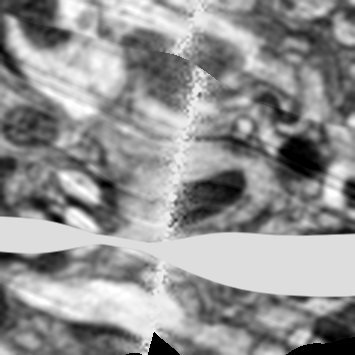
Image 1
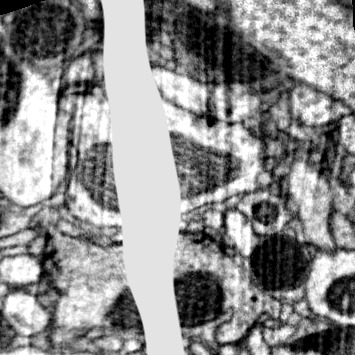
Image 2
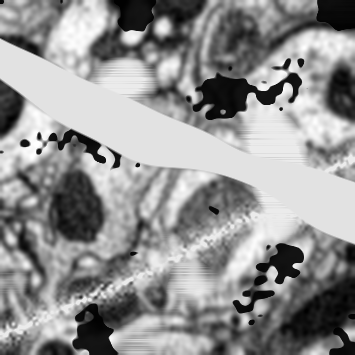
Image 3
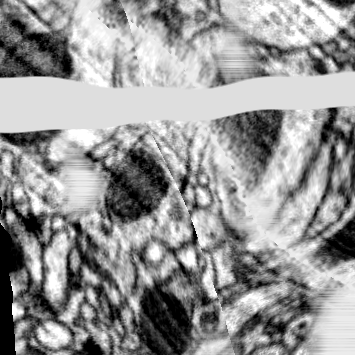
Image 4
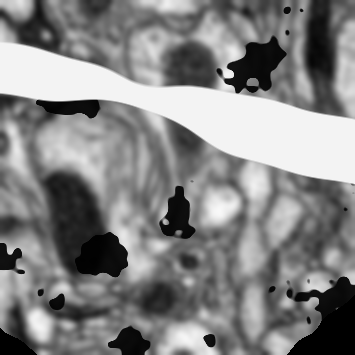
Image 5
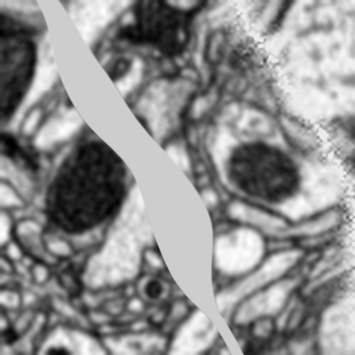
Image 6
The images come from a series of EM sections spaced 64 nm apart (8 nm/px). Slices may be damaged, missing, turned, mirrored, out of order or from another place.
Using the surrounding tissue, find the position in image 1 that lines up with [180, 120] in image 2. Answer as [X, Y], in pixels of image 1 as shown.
[165, 18]

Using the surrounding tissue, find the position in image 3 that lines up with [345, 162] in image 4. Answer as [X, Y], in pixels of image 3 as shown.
[319, 256]

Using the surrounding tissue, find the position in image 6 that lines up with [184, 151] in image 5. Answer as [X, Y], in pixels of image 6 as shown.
[239, 187]

